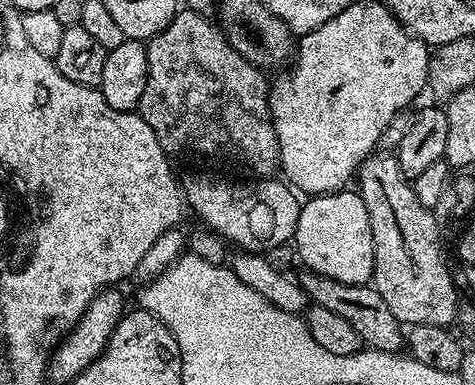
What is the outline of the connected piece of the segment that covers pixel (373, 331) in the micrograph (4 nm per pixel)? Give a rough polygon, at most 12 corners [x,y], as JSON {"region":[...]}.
{"region":[[304,269],[308,303],[337,312],[370,349],[399,354],[404,327],[374,285]]}

